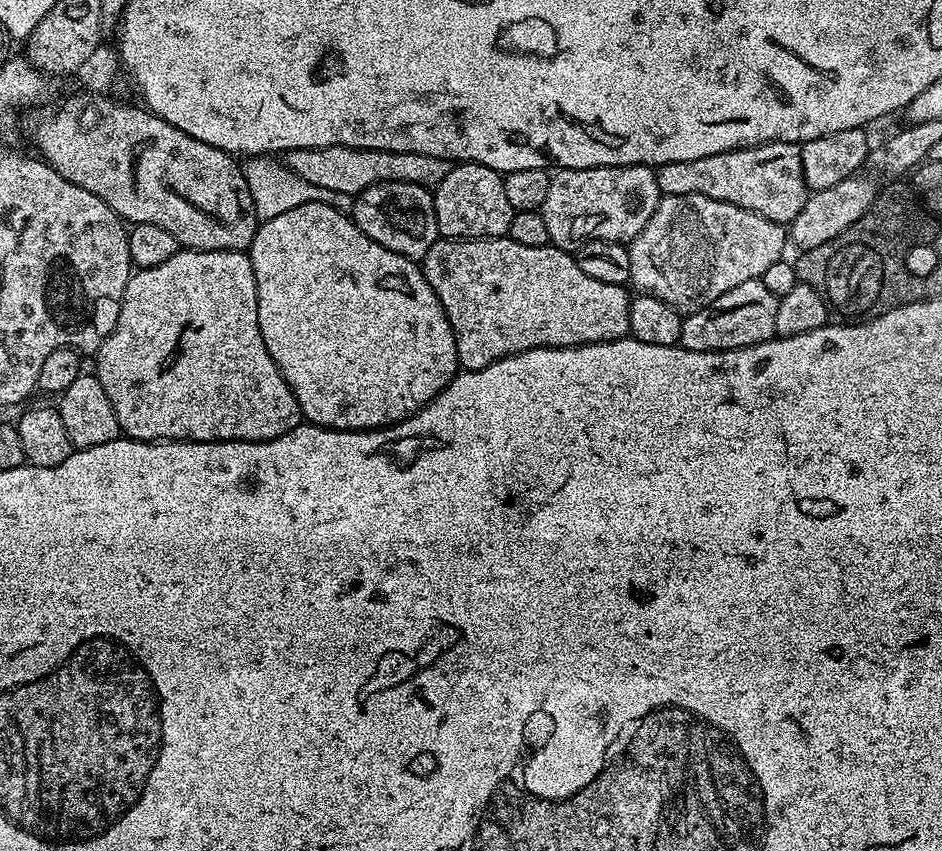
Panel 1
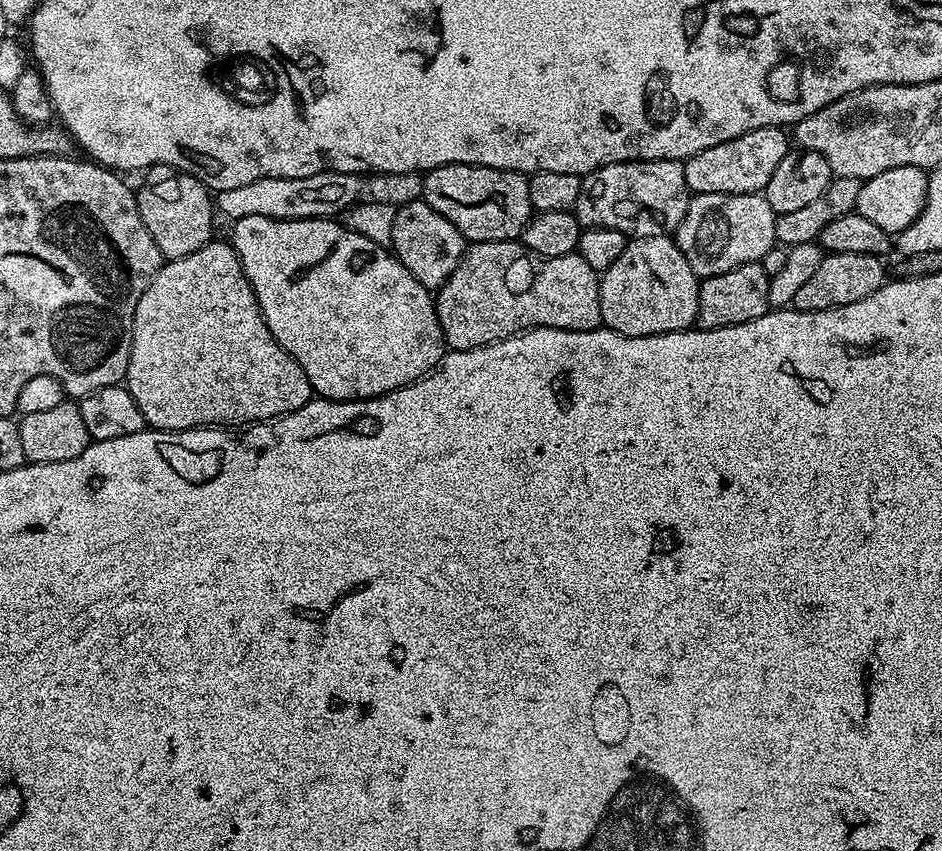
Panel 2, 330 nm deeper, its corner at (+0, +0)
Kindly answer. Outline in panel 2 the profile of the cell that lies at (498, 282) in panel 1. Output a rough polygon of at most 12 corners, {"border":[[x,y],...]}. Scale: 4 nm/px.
{"border":[[469,243],[434,299],[445,345],[602,324],[576,252]]}

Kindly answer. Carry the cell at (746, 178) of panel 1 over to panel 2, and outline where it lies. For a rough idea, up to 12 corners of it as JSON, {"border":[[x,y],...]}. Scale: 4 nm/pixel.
{"border":[[750,130],[683,161],[695,194],[760,194],[790,150]]}

